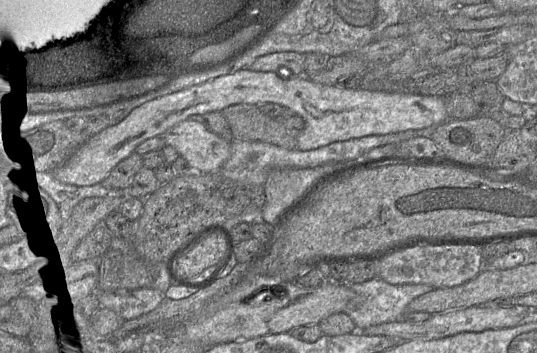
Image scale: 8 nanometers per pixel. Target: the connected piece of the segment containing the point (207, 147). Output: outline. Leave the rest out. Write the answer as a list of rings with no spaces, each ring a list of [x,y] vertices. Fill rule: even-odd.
[[[191,119],[173,126],[161,138],[167,146],[173,147],[178,155],[188,163],[191,170],[196,173],[210,174],[219,172],[230,155],[229,141],[211,132],[203,124]]]

